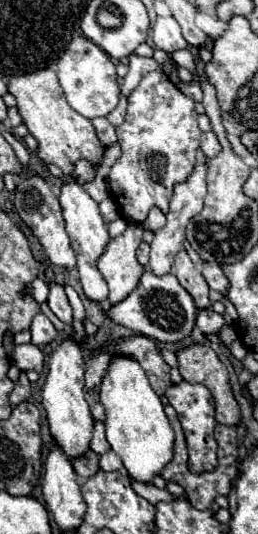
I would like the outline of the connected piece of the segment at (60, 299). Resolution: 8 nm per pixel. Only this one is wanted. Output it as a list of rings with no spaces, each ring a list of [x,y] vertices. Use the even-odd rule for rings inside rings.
[[[49,283],[47,305],[49,305],[49,309],[51,309],[63,323],[71,323],[71,305],[69,305],[69,299],[67,299],[67,295],[65,295],[63,285]]]

